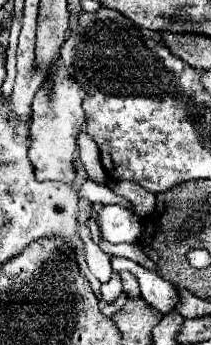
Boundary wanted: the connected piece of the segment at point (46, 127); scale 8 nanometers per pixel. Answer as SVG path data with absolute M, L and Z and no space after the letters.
M54 73L52 77L52 95L46 89L38 89L32 101L32 119L30 119L30 149L28 159L34 165L34 173L38 181L56 179L63 183L71 183L75 178L72 161L76 157L76 135L86 125L86 115L82 113L82 87L70 81L70 75Z

